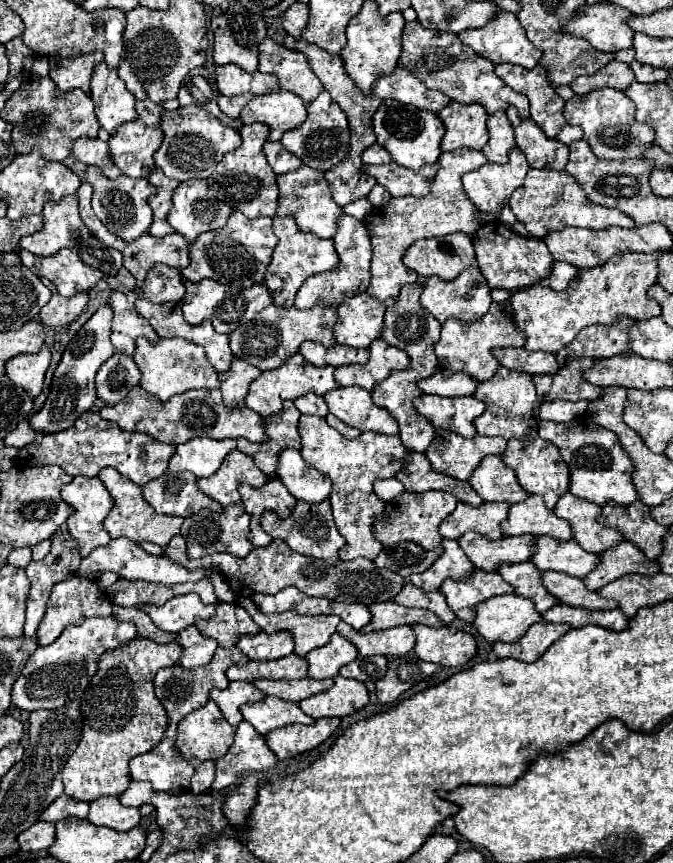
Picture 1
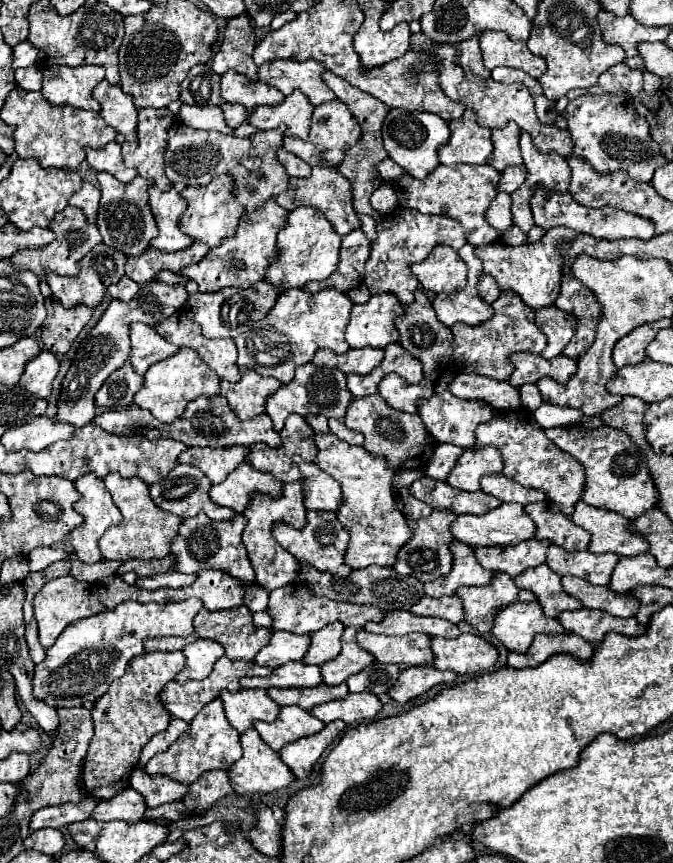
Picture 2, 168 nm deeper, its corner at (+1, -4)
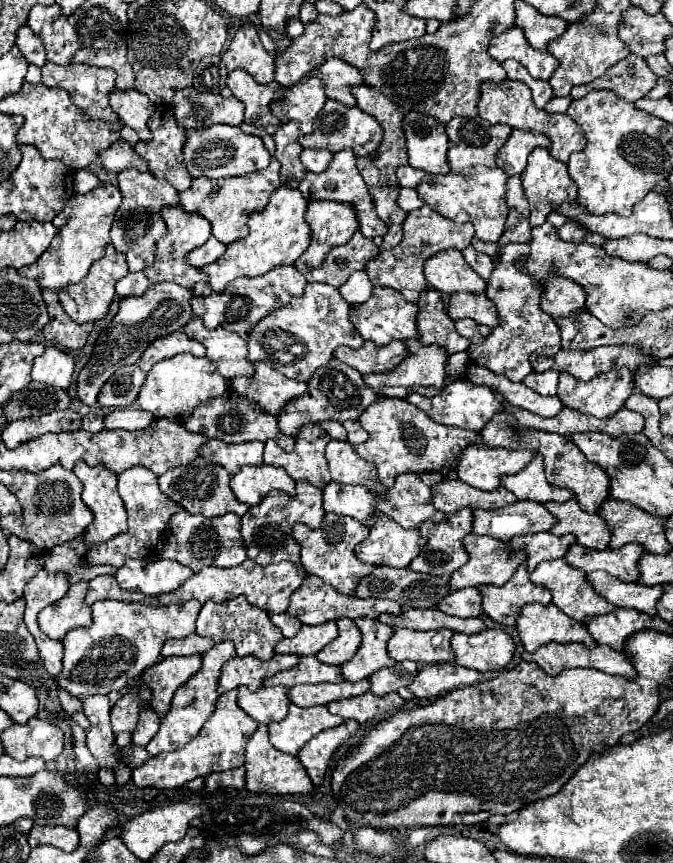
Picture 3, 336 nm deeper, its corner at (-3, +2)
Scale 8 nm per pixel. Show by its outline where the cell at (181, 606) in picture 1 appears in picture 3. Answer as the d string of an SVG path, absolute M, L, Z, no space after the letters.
M194 599L180 605L156 607L138 601L96 601L92 605L92 625L72 629L64 635L62 671L54 677L54 683L78 699L132 687L140 673L158 661L164 641L184 639L196 631L194 621L200 607L200 601Z

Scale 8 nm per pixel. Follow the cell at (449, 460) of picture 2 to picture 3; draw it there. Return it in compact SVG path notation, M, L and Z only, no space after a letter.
M502 409L500 413L496 413L492 417L490 423L484 425L484 429L480 431L480 437L482 437L484 447L490 447L490 449L504 447L504 449L510 449L510 451L534 451L536 455L542 455L548 483L554 485L554 487L570 489L574 493L574 499L588 513L596 513L600 503L608 499L606 473L598 465L592 465L574 443L566 441L558 433L544 433L544 431L538 431L538 429L524 427L524 425L520 425L520 421L514 415L510 415L508 411Z

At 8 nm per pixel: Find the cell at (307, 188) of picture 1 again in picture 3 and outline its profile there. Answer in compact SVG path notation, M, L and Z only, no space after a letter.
M342 149L338 153L334 153L330 165L326 171L322 173L306 173L304 181L298 185L298 191L302 191L302 197L306 201L316 201L316 199L328 199L328 201L340 201L340 203L350 203L356 211L356 219L358 219L358 227L360 231L372 239L376 235L384 235L386 233L386 225L384 221L376 215L374 203L370 203L370 193L368 187L362 179L362 175L356 169L356 155L350 153L350 149Z

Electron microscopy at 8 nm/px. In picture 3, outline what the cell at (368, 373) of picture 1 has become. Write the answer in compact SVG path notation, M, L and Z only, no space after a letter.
M408 339L404 345L408 353L396 369L386 373L376 373L376 375L374 373L362 375L364 383L374 393L382 393L382 387L414 389L418 385L424 385L424 387L432 385L440 389L446 379L444 363L448 355L444 353L444 349L438 345L422 345L416 339Z

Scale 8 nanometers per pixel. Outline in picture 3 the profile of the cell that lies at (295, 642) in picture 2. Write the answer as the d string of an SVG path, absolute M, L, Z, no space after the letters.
M334 621L316 625L316 627L302 625L298 635L292 637L292 639L282 639L274 647L274 653L294 653L294 655L300 655L300 657L302 655L316 655L336 635L338 635L338 629L336 629Z

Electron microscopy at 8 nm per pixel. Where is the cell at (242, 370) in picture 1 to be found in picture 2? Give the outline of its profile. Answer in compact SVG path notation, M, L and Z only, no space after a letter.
M240 369L240 375L242 379L238 383L230 383L230 381L222 381L222 387L220 387L220 393L228 399L230 407L234 409L236 417L238 419L252 419L256 415L262 415L266 411L266 399L278 391L278 387L282 385L278 379L274 377L262 377L250 369Z

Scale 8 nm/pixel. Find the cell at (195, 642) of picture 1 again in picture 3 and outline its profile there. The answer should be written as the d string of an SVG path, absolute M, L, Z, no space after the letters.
M222 641L216 643L212 649L208 649L206 653L202 653L202 669L190 677L184 685L180 685L174 693L172 705L168 715L160 721L160 729L158 733L152 737L152 741L146 745L146 751L150 757L164 753L164 751L176 751L180 747L184 747L186 743L190 743L202 729L202 725L206 723L206 719L212 715L214 711L214 703L218 699L218 691L216 691L216 683L220 677L220 669L222 665L232 659L236 655L234 651L234 643L232 641Z

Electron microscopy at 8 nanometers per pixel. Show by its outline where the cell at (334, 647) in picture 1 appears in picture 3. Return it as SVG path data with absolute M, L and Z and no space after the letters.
M360 617L354 621L362 633L362 643L354 657L346 661L340 669L346 681L362 681L382 667L394 667L396 661L386 653L386 641L392 635L392 627L380 623L378 619Z

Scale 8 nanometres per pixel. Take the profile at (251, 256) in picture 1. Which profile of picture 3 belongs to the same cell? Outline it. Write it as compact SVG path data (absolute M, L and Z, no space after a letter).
M280 185L272 193L270 203L262 211L256 211L250 215L248 237L230 243L226 247L226 253L218 261L202 267L202 271L210 279L208 281L210 287L214 291L222 291L222 289L226 289L226 285L230 281L234 281L238 277L258 277L258 275L268 273L274 267L292 265L306 251L306 245L310 245L310 229L304 219L306 205L308 205L308 201L302 197L302 193L298 189Z

